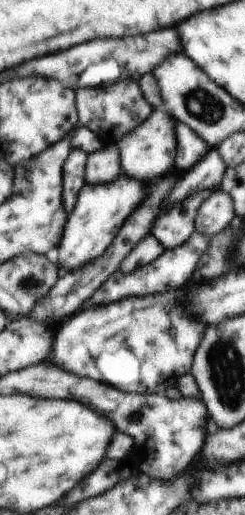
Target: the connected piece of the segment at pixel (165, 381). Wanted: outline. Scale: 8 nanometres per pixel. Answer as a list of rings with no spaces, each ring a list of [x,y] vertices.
[[[165,292],[159,296],[125,298],[125,302],[77,312],[61,324],[47,362],[123,392],[163,394],[167,388],[175,388],[177,378],[192,369],[193,356],[205,332],[201,322],[195,324],[185,310],[179,310],[179,294]]]

